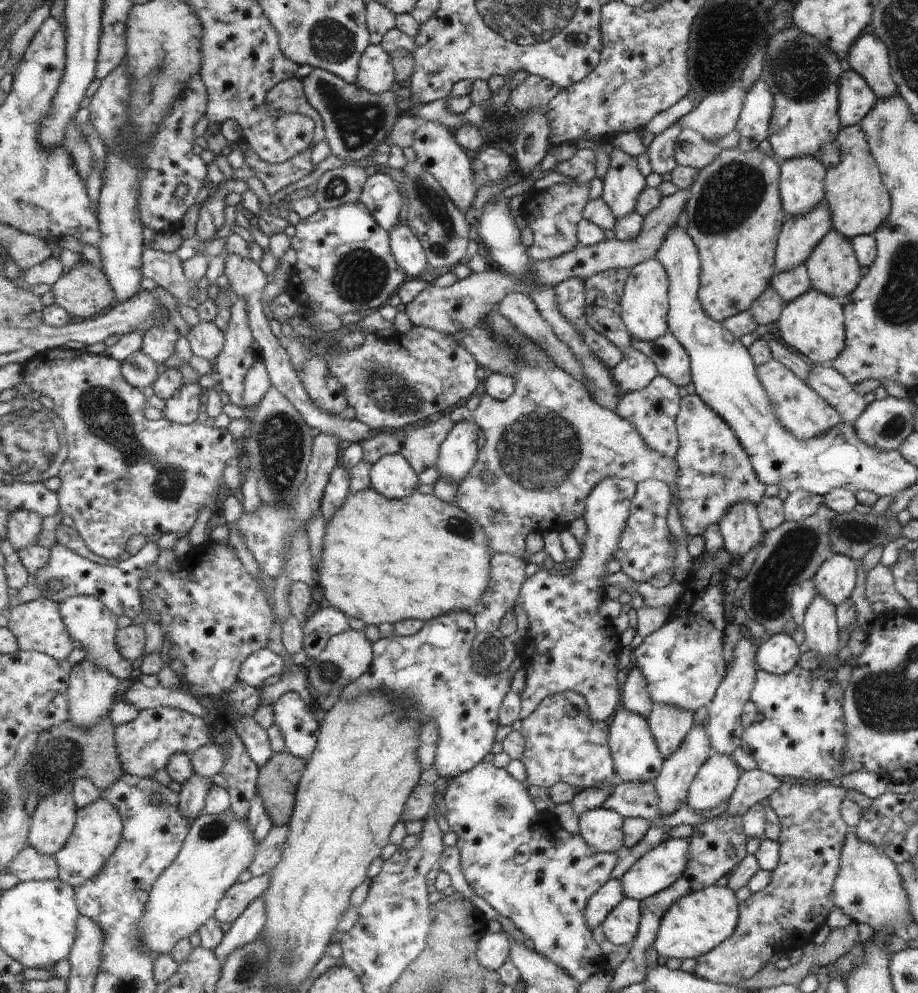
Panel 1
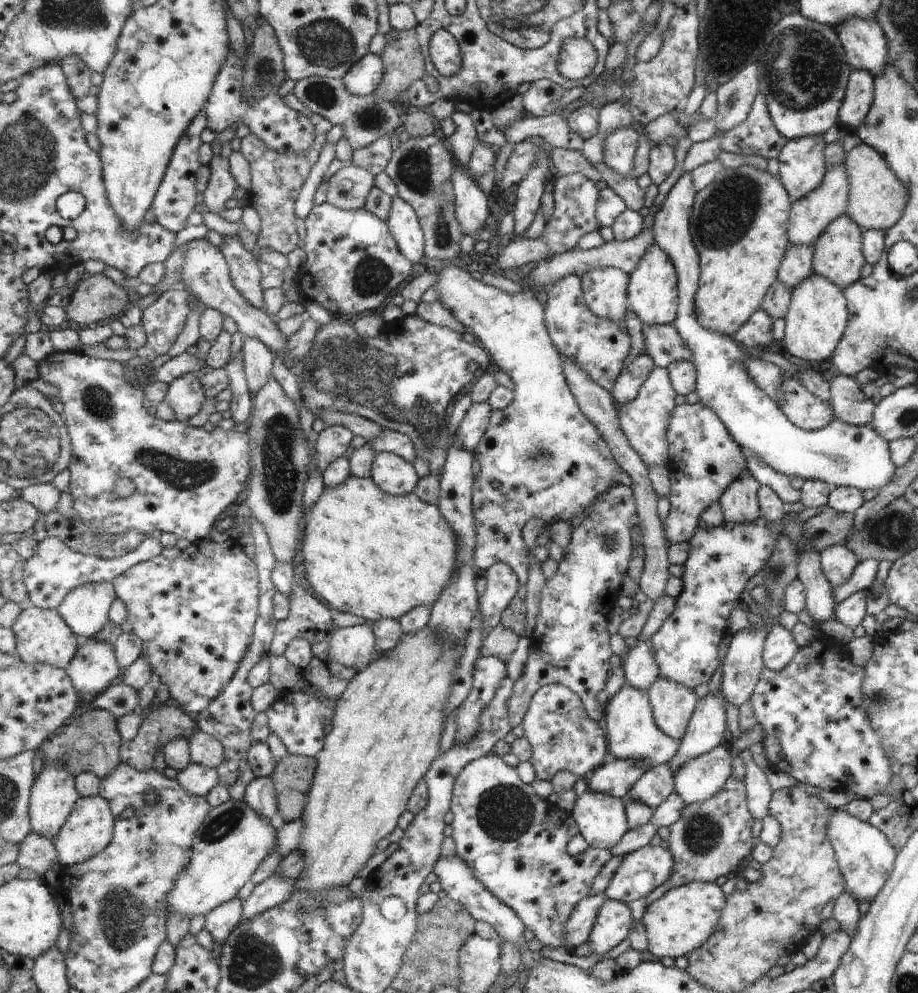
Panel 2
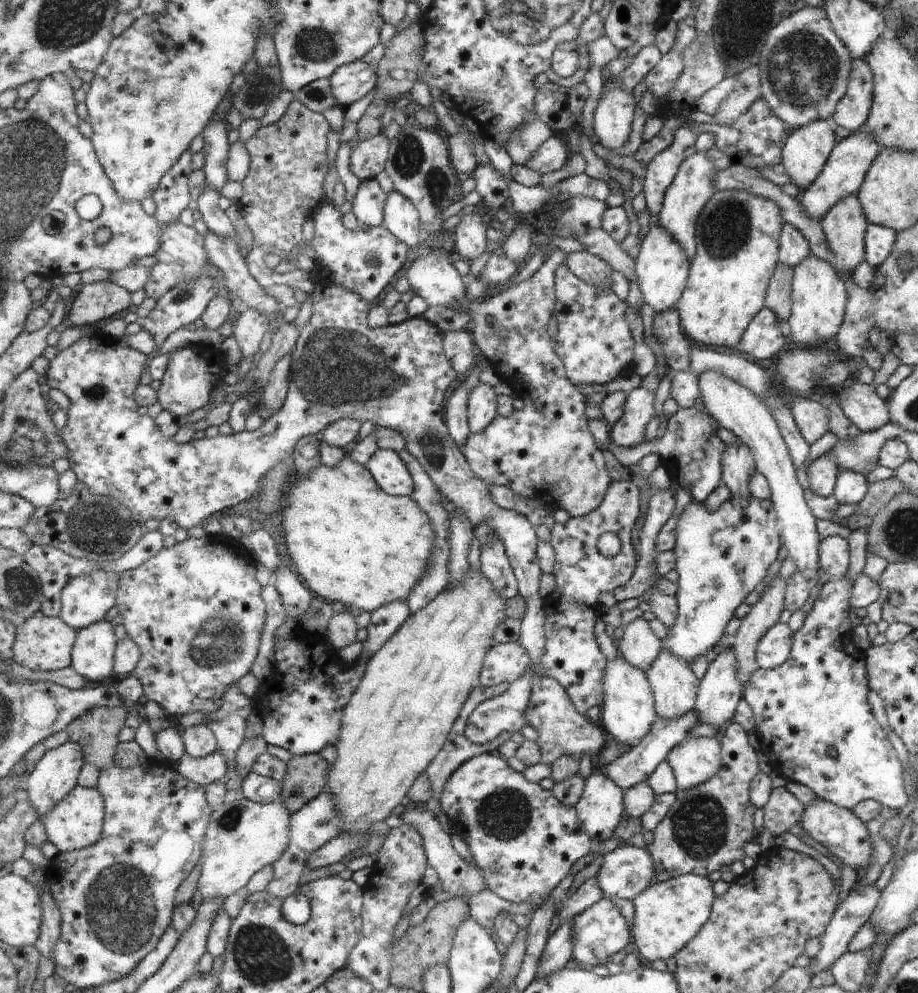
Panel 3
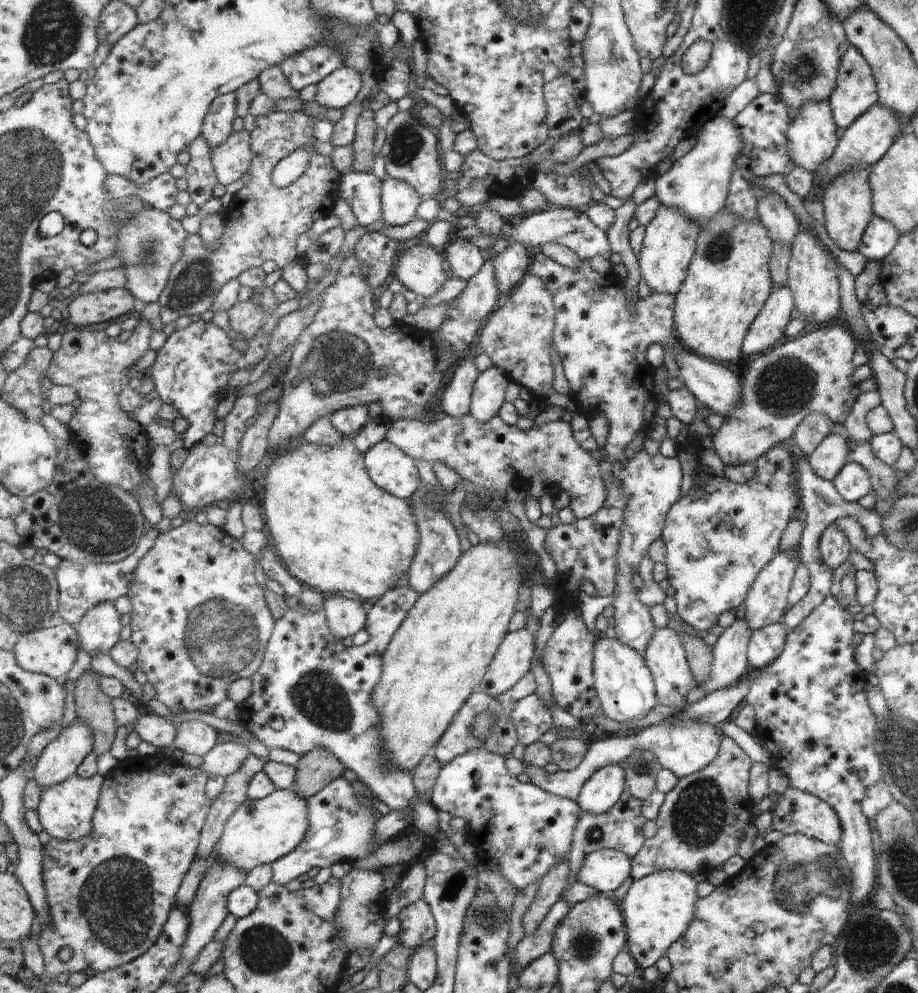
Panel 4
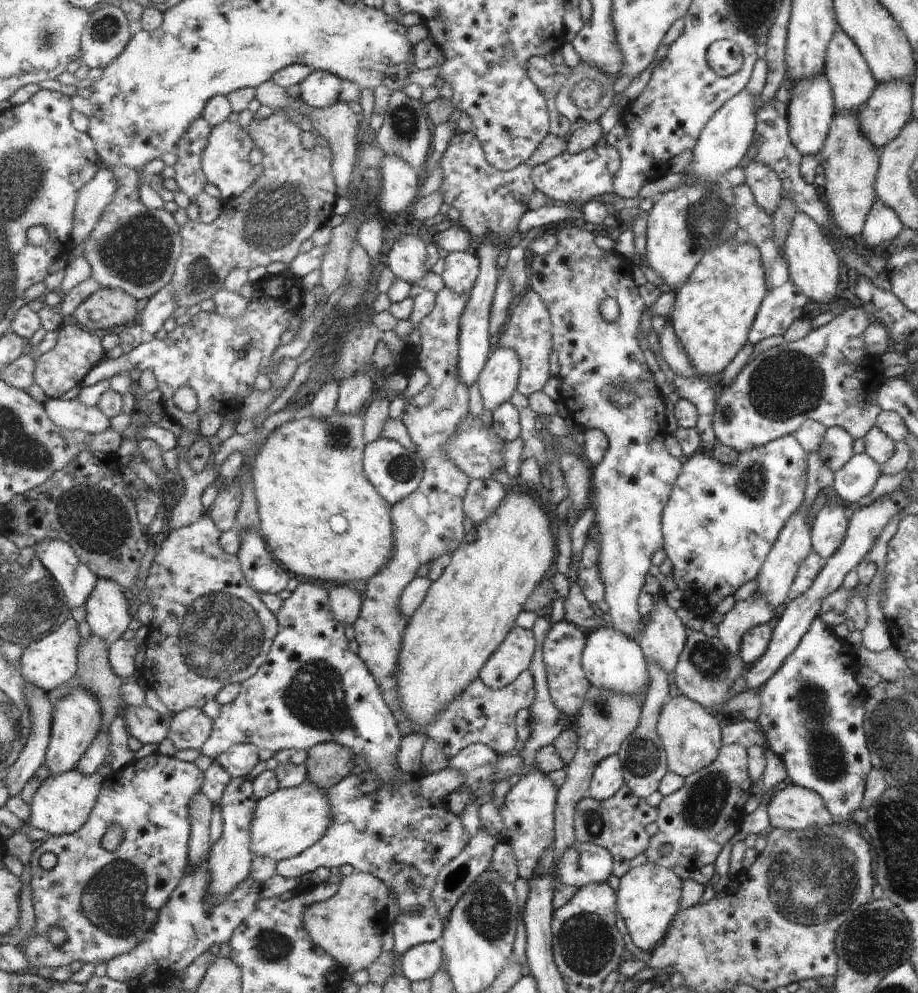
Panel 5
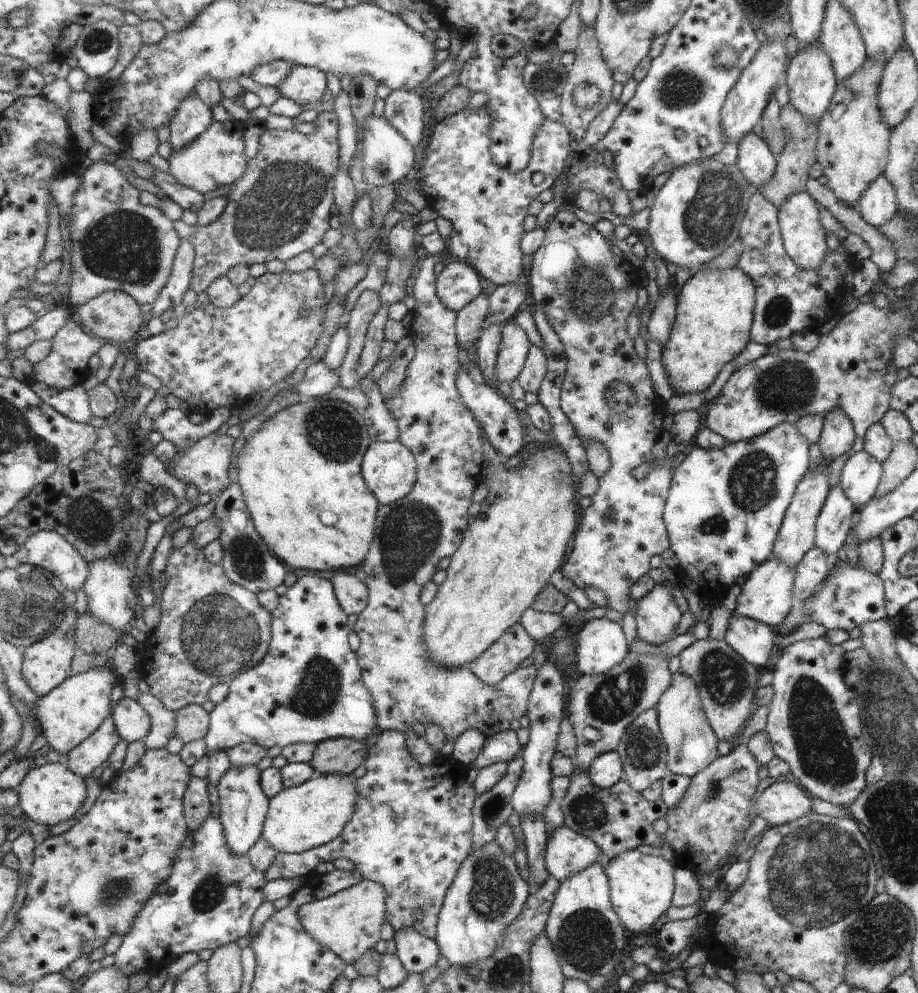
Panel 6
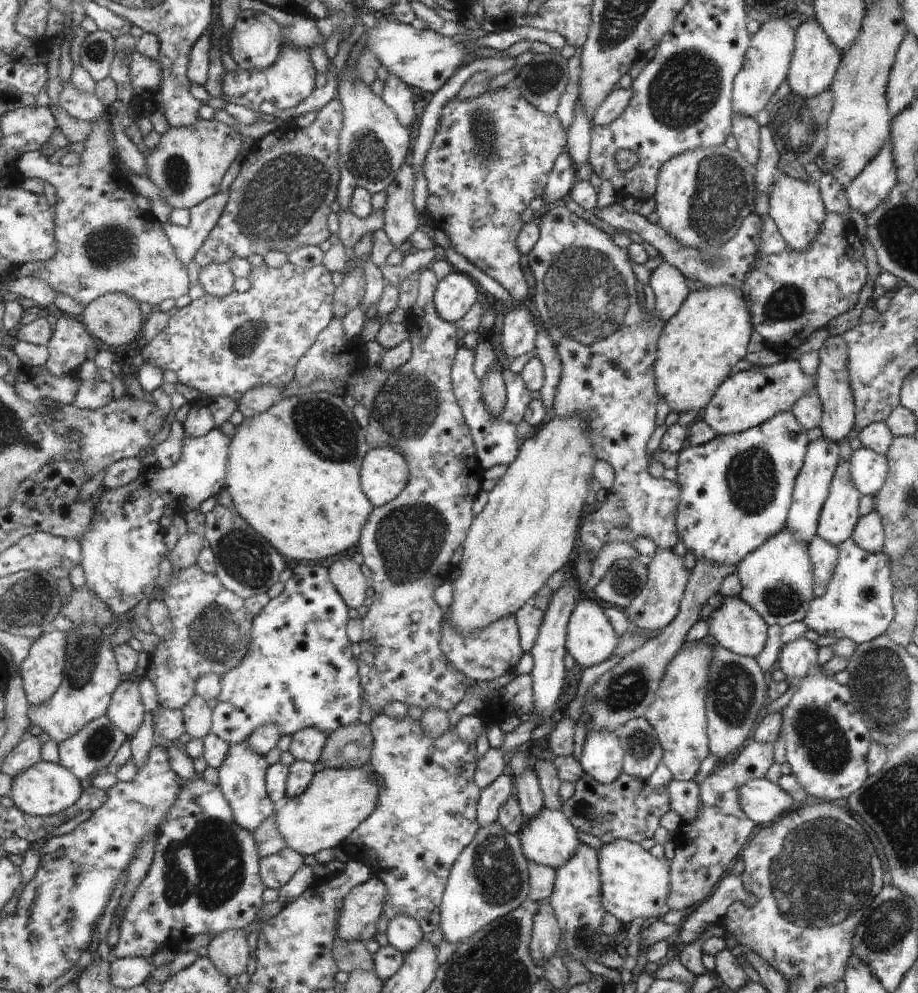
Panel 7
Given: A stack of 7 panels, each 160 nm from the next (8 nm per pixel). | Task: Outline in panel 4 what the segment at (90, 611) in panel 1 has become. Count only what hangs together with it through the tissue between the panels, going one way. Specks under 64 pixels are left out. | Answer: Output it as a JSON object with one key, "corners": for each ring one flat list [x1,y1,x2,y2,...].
{"corners":[[149,528,144,534,144,538,141,539,138,549,128,559,118,563,89,563,84,565,63,559,56,568,56,577,60,586,60,619,65,623,79,624,90,608,127,595,134,583,135,571,140,567,143,558,155,546,160,534,159,530]]}

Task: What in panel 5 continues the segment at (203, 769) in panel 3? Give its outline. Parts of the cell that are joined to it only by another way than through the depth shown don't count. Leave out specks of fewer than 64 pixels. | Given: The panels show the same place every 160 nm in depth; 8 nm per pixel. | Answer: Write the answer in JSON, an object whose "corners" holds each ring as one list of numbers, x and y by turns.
{"corners":[[253,743,236,745,229,751,220,754,217,760,230,772,232,778,251,775,259,764,259,747]]}

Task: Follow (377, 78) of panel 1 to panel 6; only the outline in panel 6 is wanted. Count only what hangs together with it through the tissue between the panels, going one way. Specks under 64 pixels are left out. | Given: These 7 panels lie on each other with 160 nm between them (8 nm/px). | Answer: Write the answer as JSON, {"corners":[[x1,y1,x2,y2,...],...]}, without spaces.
{"corners":[[307,65,292,66,292,71,278,86,281,97,293,100,300,106,319,102,327,90,327,74,317,67]]}

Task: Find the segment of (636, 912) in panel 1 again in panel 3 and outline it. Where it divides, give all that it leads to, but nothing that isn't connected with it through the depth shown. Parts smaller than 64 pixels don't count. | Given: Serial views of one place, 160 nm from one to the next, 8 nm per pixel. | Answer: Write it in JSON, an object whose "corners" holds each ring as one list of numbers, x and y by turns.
{"corners":[[601,899,585,912,578,914,572,924,572,959,580,966,577,968,591,970,592,966,609,964,609,961,621,951,625,951,631,942,631,924,624,917,620,908,609,899]]}

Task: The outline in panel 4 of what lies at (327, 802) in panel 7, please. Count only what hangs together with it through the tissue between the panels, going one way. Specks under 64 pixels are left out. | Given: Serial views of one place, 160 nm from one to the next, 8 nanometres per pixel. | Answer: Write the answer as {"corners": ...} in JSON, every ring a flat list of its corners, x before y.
{"corners":[[277,789,269,796,259,799,247,799,237,812,225,825,224,833,217,846,217,857,222,863,229,863,239,867,242,871,252,871,255,867,272,864,276,860,291,854,300,847,308,834,310,827,310,816,308,802,297,791,293,789]]}

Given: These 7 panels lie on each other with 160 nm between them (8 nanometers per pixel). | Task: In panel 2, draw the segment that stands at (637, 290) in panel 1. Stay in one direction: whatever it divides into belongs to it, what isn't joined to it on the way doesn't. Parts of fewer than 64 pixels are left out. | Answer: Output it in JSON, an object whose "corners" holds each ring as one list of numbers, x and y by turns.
{"corners":[[657,243,649,248,631,274,628,286,630,307,645,325,673,325,680,308,680,278,672,258]]}

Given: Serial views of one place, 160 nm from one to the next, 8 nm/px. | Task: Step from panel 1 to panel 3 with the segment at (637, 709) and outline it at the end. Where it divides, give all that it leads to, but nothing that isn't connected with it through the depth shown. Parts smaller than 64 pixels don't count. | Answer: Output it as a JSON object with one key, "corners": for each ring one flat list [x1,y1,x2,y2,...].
{"corners":[[643,617,631,621,623,630,623,636,617,642,620,655,647,672,663,650,663,640,655,636,649,622]]}

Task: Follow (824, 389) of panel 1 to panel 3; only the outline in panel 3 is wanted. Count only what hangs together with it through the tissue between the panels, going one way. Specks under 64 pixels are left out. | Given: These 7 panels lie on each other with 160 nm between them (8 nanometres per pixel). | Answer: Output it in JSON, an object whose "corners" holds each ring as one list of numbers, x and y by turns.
{"corners":[[850,380,841,388,836,390,840,397,840,409,842,413,860,430,874,431,881,428,884,424,890,421,889,413,887,412,886,400,881,399,878,394,871,388,857,381]]}

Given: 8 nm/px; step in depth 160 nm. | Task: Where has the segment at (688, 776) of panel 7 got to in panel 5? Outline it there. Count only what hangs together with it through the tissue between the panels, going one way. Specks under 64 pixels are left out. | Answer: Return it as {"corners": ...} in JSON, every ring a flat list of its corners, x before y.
{"corners":[[687,695,670,697,662,706,657,725,658,735,668,754,669,771,686,779,688,776,708,767,719,754,721,724,709,714,708,709,701,706]]}

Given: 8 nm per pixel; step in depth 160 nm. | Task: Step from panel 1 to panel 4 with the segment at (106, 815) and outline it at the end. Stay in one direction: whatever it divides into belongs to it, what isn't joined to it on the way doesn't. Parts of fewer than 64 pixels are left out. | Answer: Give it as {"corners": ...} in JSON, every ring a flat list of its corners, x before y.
{"corners":[[98,773,88,779,77,774,64,783,42,791,41,802,36,811,44,831,51,839,76,841,91,834,94,816,100,806,100,790,104,787,104,782,105,776]]}

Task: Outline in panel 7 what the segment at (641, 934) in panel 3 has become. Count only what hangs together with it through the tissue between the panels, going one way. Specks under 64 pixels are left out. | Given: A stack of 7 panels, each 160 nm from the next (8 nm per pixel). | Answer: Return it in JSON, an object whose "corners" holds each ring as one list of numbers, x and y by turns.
{"corners":[[619,839,601,844,600,871,602,876,602,903,625,928,636,918,644,918,649,923,662,918,670,908,671,879,670,864,665,858,656,857,651,850,645,850,632,840]]}

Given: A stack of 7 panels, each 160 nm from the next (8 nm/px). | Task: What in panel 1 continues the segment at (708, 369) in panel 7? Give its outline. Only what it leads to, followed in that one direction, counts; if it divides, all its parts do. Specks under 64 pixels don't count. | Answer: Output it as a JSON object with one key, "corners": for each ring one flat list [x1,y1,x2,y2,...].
{"corners":[[737,148,721,149,715,160,701,169,690,189,687,202,688,229,700,252,700,302,708,316,717,323,747,311,751,302,765,290,773,274,773,250,785,220,788,220,779,200,778,161,762,153,762,148,739,152]]}

